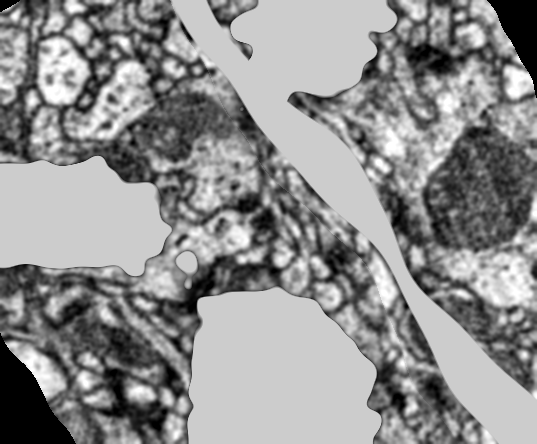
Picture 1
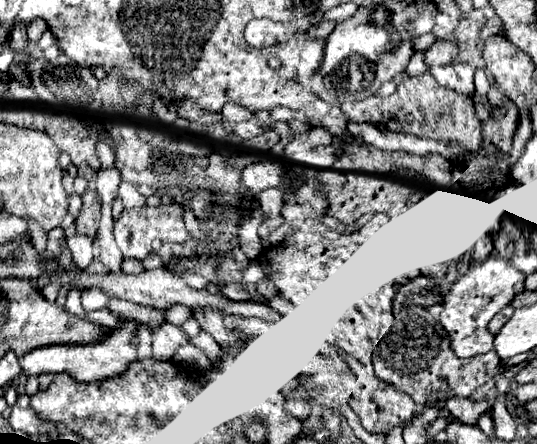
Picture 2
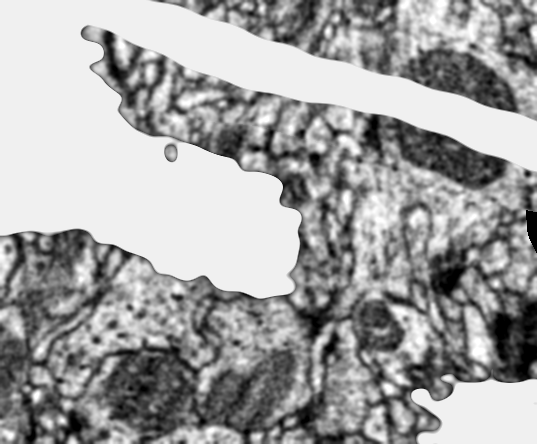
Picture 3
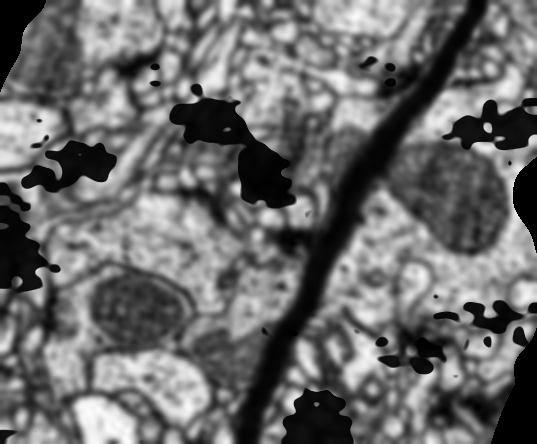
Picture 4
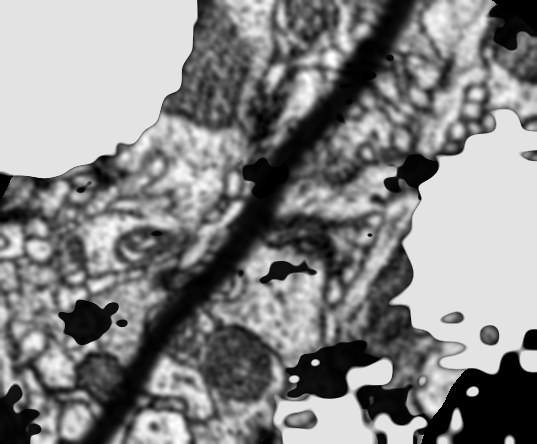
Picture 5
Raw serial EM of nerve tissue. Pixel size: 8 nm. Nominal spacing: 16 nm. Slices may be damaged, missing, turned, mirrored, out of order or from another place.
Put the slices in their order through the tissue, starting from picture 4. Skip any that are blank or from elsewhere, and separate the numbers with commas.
4, 2, 3, 1, 5

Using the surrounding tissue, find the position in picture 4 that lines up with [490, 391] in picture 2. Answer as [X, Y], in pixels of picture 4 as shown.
[38, 379]

